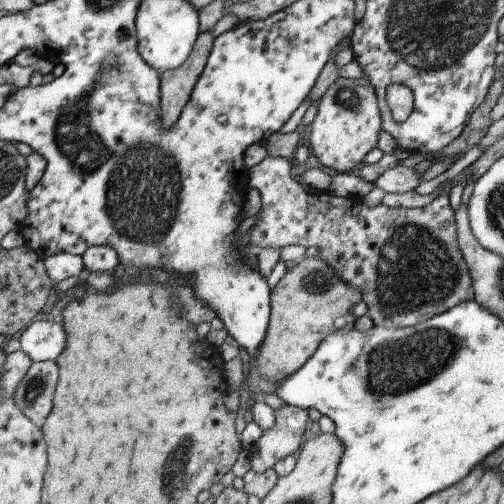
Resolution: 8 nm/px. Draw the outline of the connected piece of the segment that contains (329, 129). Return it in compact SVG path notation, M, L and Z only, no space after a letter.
M339 76L330 84L320 97L316 115L310 122L311 134L309 146L311 154L315 156L316 162L320 162L329 170L335 170L338 173L351 173L357 171L358 166L362 163L363 157L377 144L379 131L381 128L380 110L374 88L363 78L358 79L341 79Z

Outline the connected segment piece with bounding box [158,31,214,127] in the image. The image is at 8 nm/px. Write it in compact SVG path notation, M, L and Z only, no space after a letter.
M211 31L198 33L191 52L177 68L159 74L160 119L164 127L173 125L181 107L189 98L193 85L199 78L212 47Z

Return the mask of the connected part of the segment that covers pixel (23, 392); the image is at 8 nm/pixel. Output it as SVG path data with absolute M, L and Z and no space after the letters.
M32 361L14 392L14 405L40 427L51 410L51 396L57 382L53 361Z

